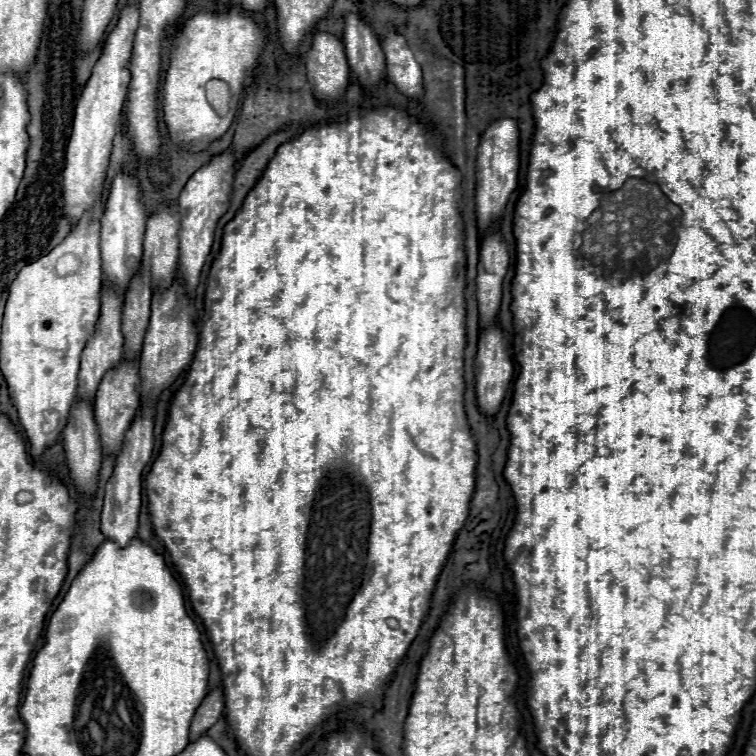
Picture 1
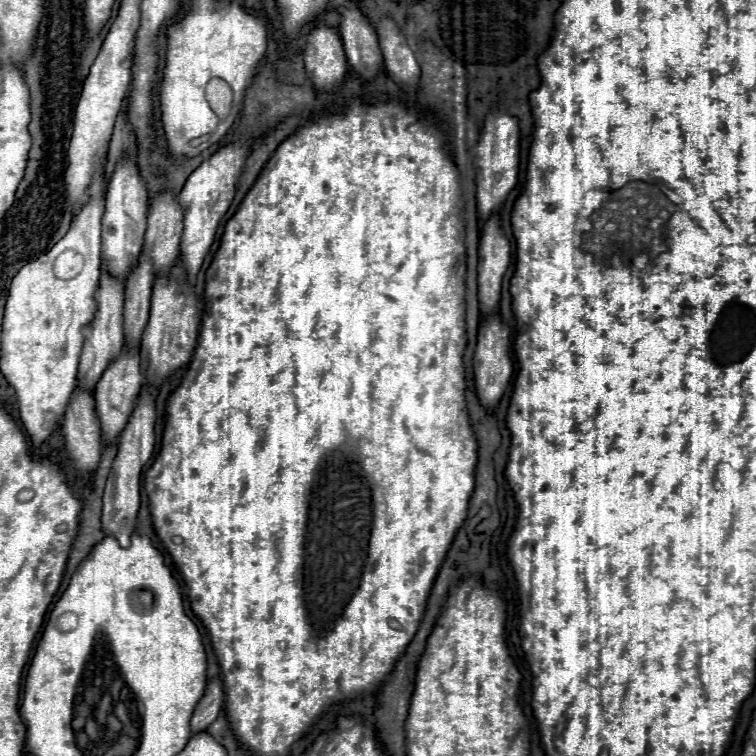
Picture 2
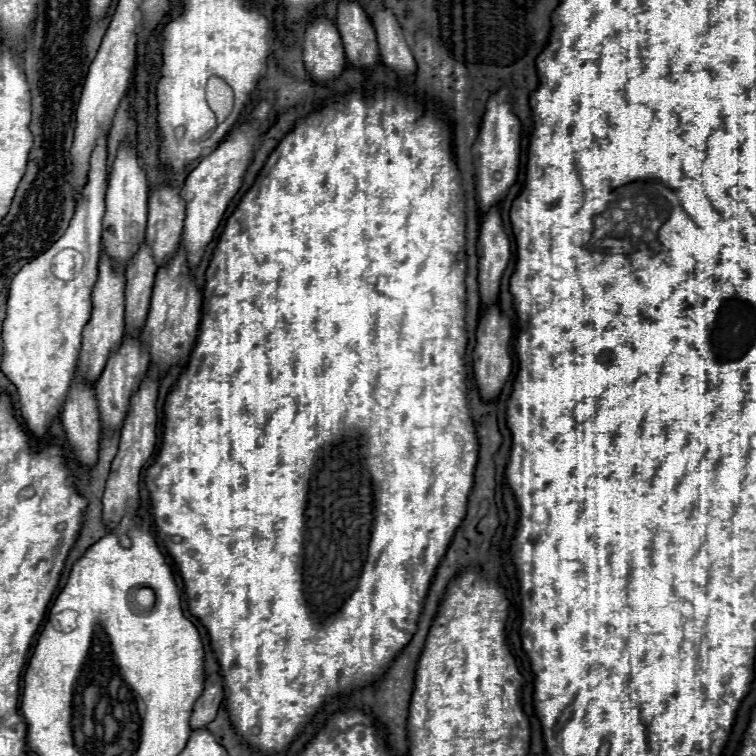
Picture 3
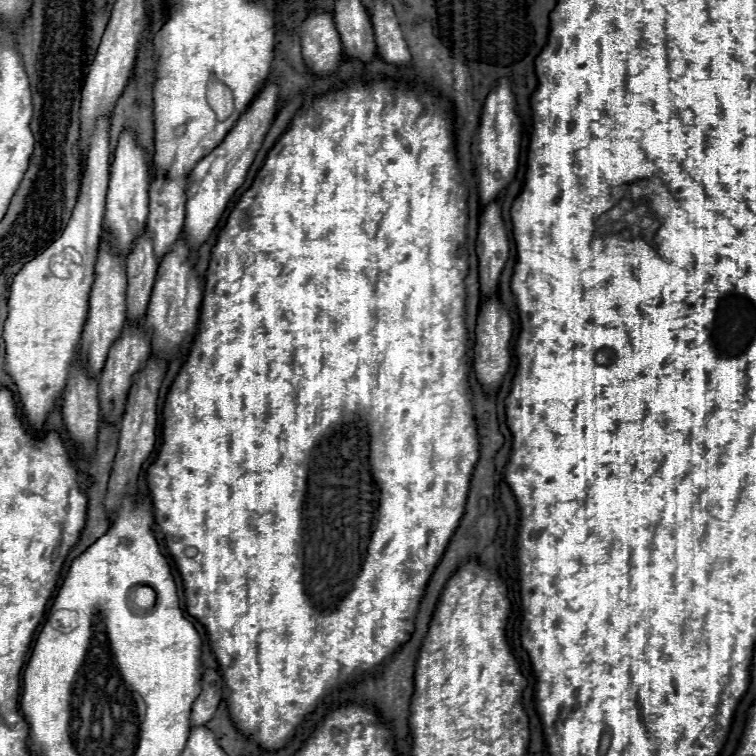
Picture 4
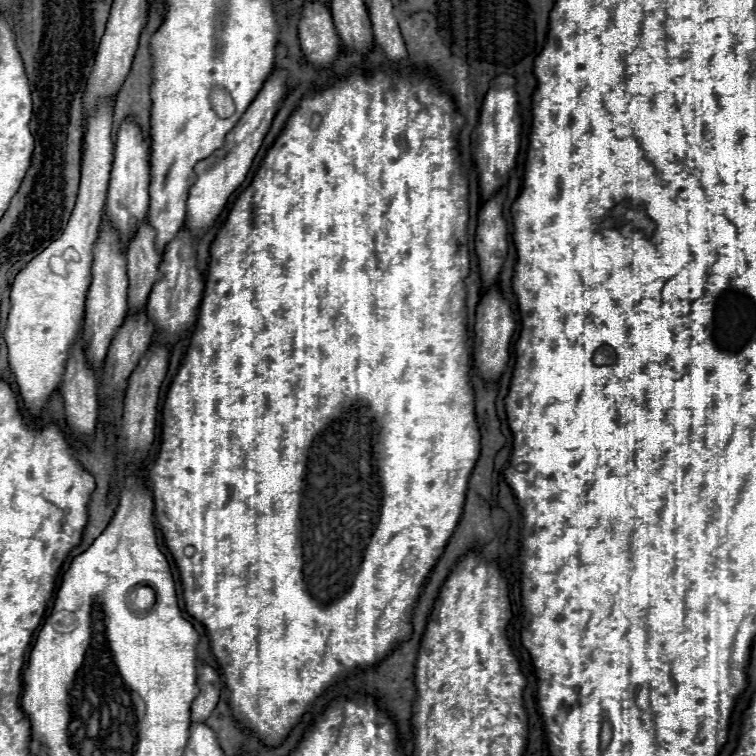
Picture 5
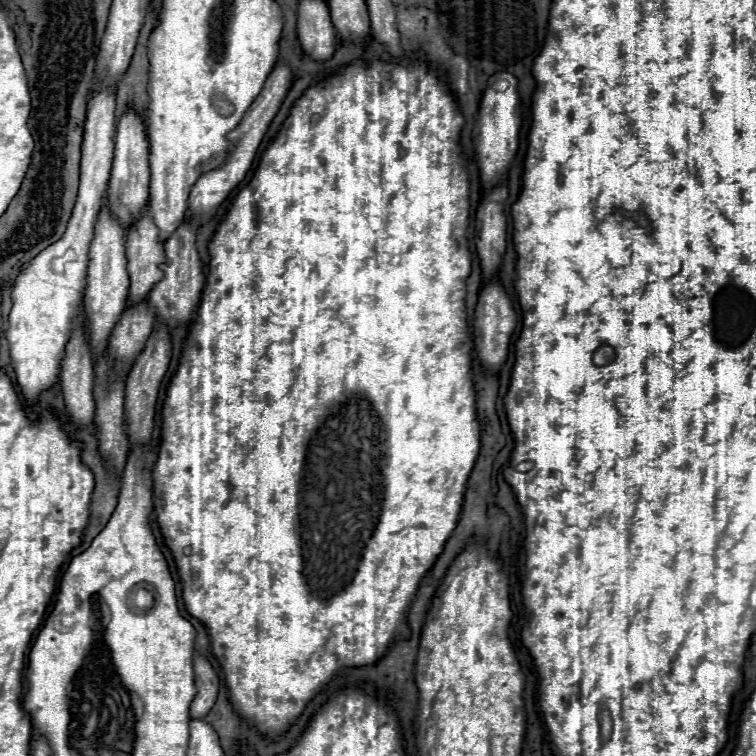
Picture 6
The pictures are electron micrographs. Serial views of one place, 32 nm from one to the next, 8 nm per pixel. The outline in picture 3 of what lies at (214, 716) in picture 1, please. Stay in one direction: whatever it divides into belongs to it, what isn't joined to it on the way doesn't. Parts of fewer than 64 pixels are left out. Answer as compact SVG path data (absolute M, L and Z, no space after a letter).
M212 674L206 678L204 682L204 692L198 698L198 702L194 704L194 712L190 718L190 726L194 728L206 728L210 724L210 720L214 720L220 704L224 700L222 694L222 676Z

